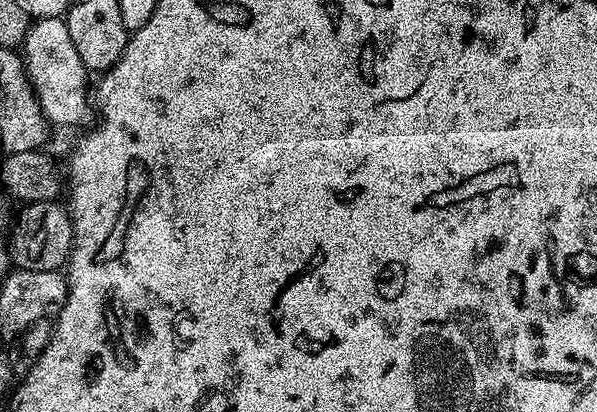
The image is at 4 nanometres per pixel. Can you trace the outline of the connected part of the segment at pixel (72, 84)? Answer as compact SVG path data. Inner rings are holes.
M48 16L44 22L31 23L24 43L24 59L26 73L30 76L34 92L51 125L82 124L89 118L92 100L86 97L88 70L80 54L76 54L72 34L68 34L65 22L60 22L59 17Z

